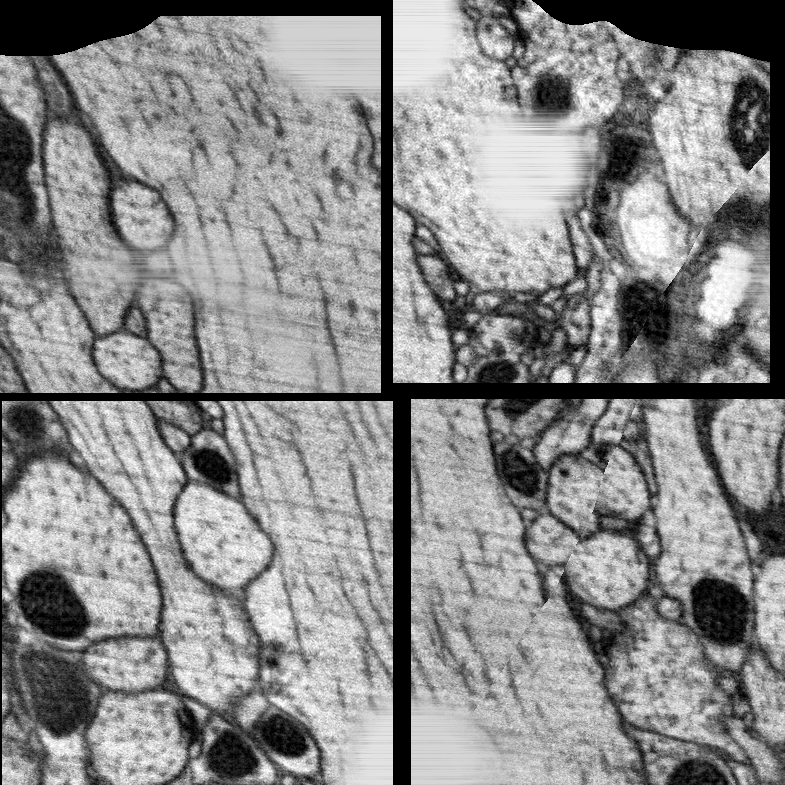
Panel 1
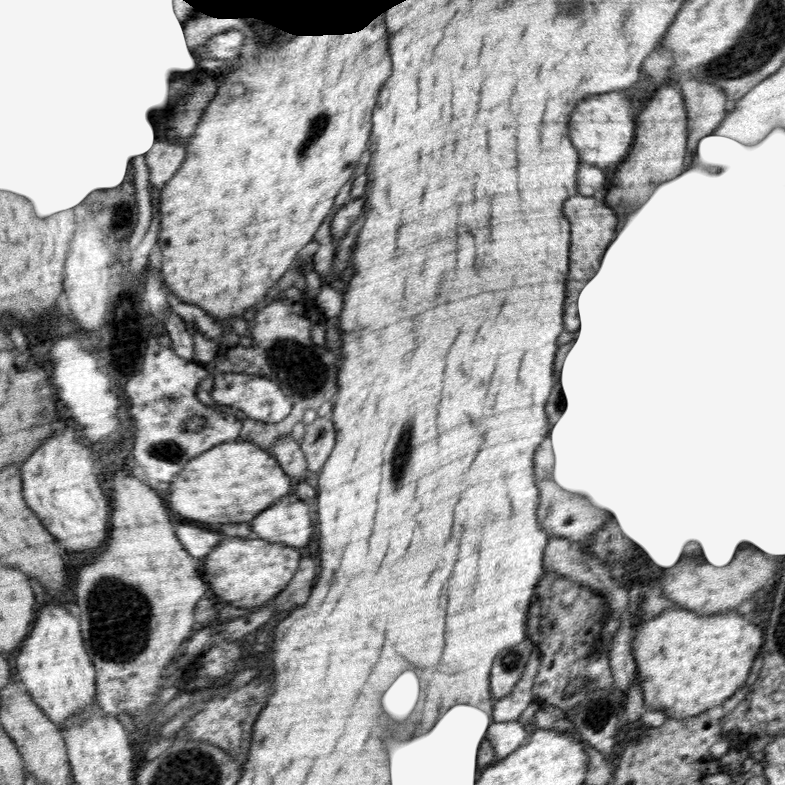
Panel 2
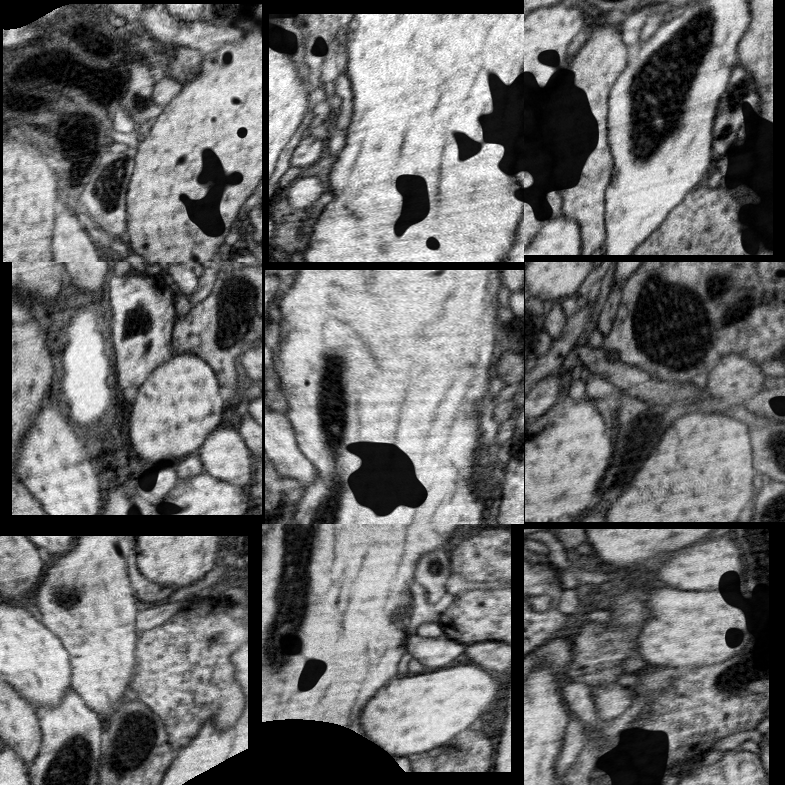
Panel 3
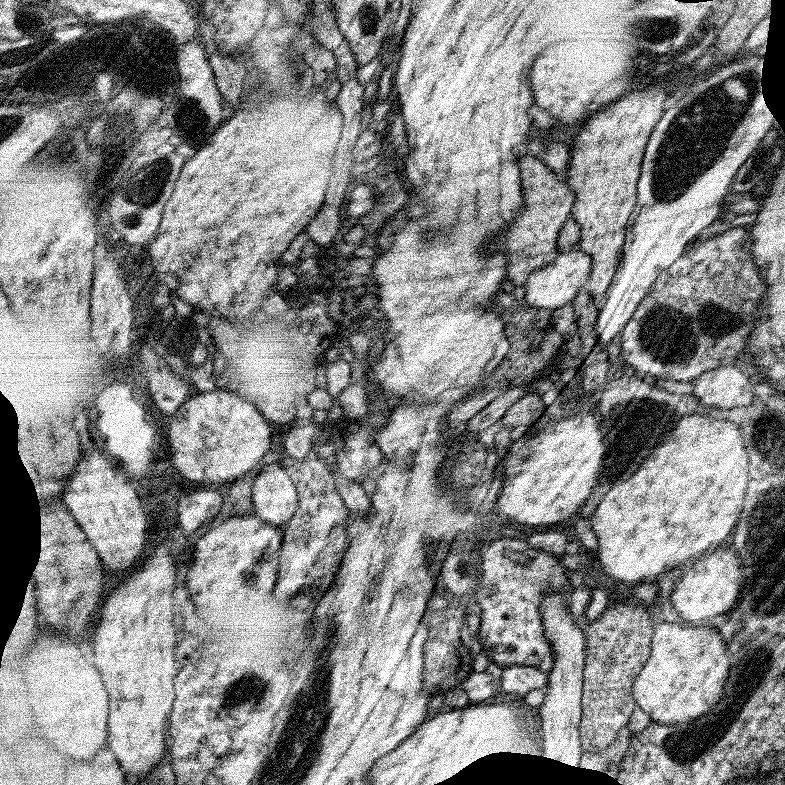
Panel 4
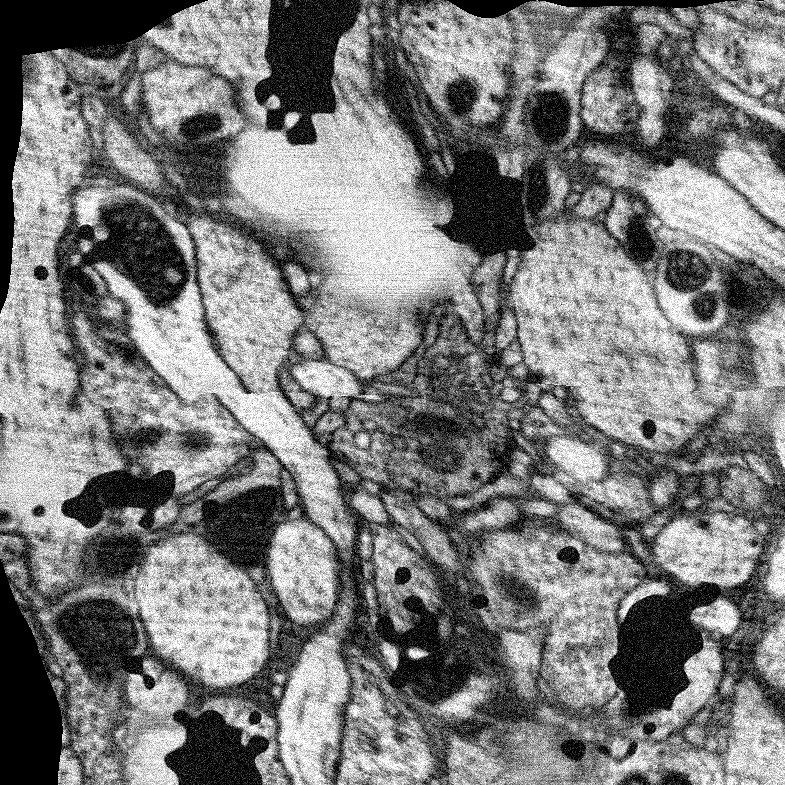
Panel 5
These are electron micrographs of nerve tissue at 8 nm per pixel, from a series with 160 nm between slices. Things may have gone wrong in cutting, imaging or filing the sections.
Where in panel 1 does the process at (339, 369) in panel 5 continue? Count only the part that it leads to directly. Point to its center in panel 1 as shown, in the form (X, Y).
(127, 361)

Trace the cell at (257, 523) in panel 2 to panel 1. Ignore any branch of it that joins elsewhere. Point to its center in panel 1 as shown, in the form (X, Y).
(550, 540)

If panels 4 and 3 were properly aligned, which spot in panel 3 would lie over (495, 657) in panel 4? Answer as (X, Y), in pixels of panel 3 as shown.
(449, 634)

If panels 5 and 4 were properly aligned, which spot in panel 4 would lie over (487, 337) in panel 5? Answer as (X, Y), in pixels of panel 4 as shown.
(345, 231)

